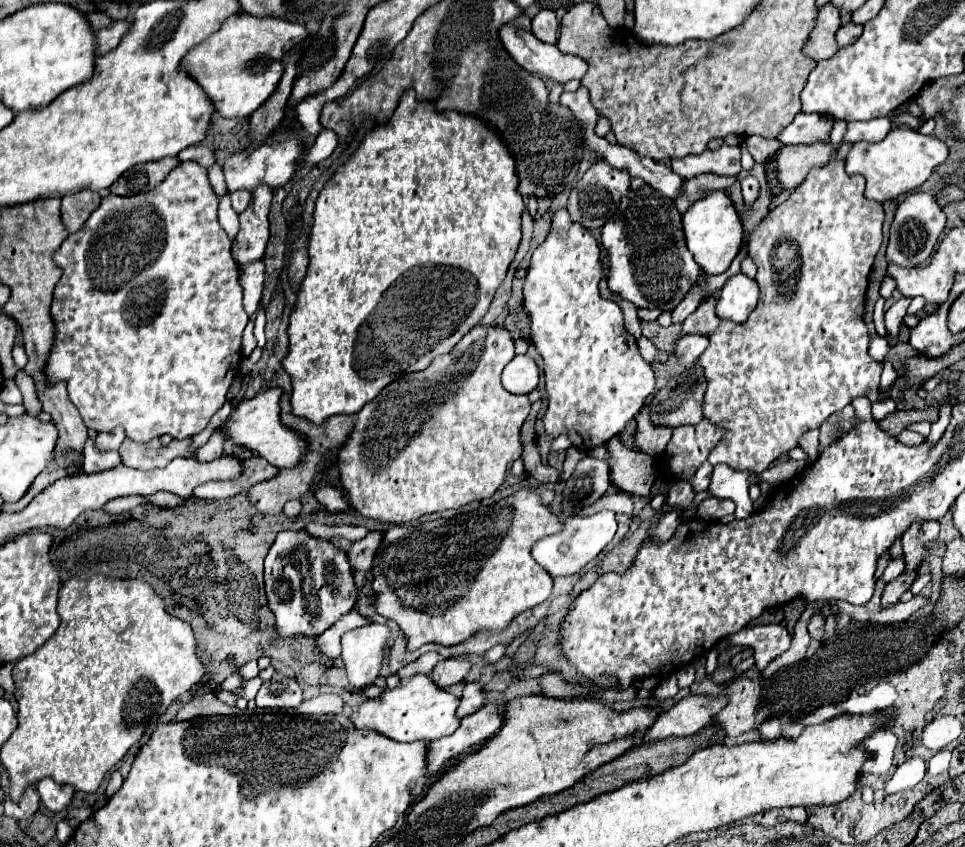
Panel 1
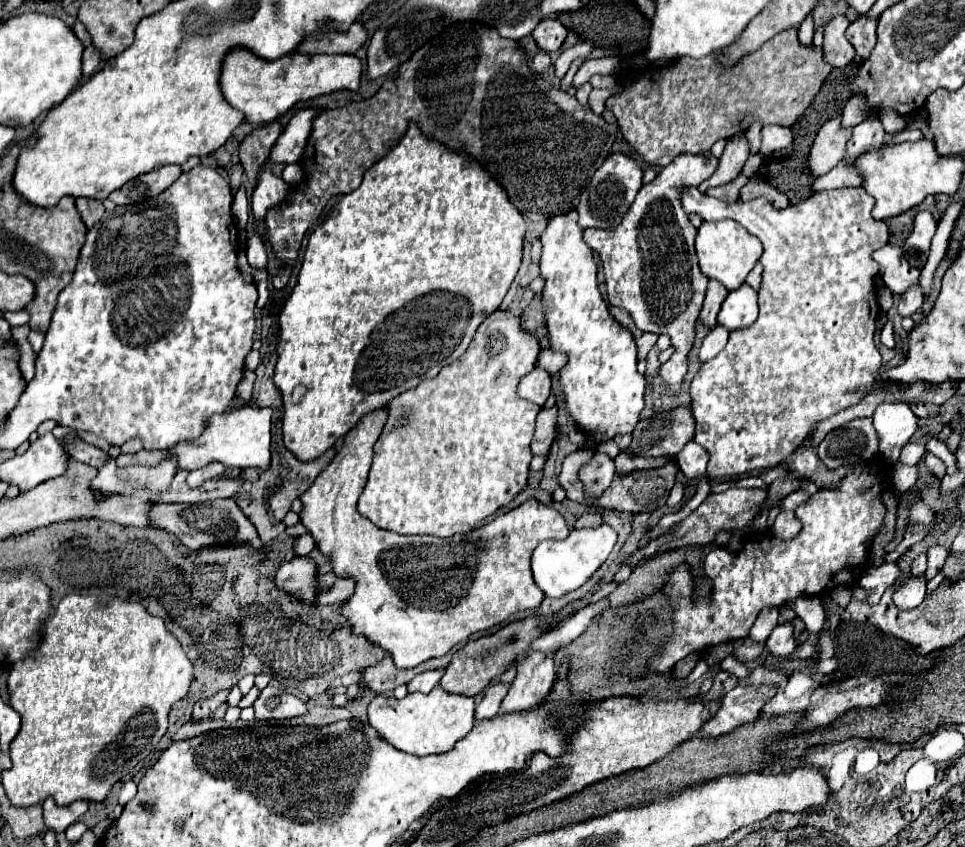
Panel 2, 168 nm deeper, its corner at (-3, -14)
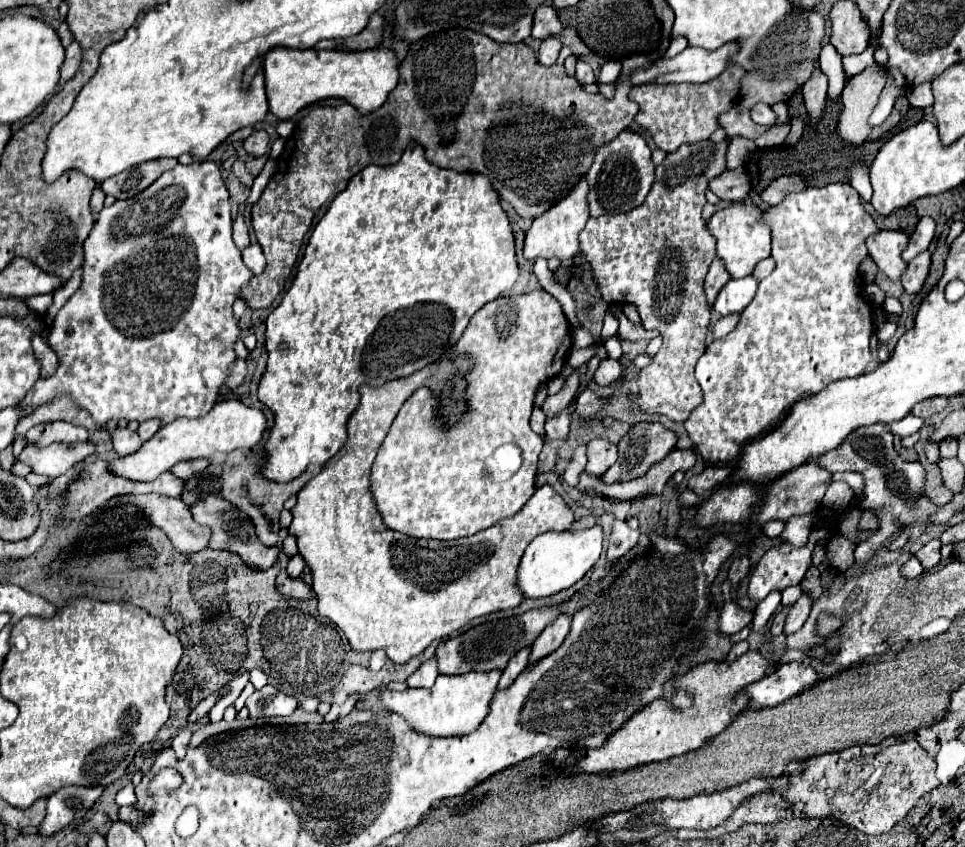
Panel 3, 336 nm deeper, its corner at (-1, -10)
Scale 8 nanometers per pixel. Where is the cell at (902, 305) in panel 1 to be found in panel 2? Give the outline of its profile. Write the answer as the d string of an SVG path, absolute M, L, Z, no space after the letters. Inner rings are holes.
M913 286L913 290L909 290L909 294L903 294L903 296L901 296L899 314L901 314L901 318L909 318L909 316L913 316L921 306L923 306L921 288L919 288L919 286Z

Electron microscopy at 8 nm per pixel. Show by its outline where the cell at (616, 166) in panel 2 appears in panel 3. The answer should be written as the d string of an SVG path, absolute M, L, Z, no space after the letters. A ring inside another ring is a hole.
M629 128L595 150L595 160L587 172L589 182L589 214L625 214L645 202L647 192L655 182L655 166L651 162L651 148L645 138Z

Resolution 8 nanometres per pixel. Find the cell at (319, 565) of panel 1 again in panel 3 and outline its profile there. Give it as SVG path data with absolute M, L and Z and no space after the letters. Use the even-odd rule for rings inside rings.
M295 554L291 560L289 560L289 566L287 566L287 572L291 578L299 578L301 572L305 568L305 562L303 562L303 556L301 554Z

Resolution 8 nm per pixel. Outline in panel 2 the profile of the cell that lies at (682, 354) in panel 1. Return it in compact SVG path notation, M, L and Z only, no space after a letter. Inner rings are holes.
M715 326L703 340L701 348L699 348L699 360L701 364L709 362L711 358L715 358L727 344L727 338L729 338L729 332L727 330L721 330L721 326Z

